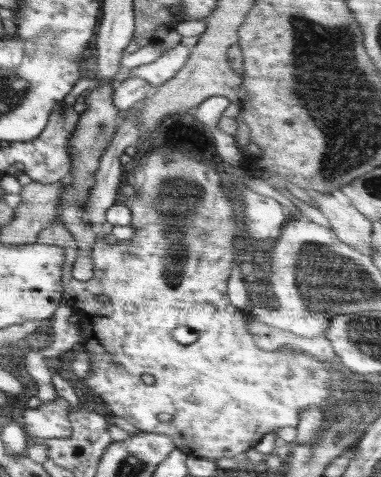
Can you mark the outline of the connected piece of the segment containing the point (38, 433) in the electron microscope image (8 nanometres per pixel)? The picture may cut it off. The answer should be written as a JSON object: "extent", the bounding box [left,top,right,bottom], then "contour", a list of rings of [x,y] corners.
{"extent":[18,396,71,440],"contour":[[[57,396],[49,404],[41,404],[35,408],[28,406],[18,417],[30,438],[61,440],[71,435],[71,423],[68,414],[71,408],[61,396]]]}

